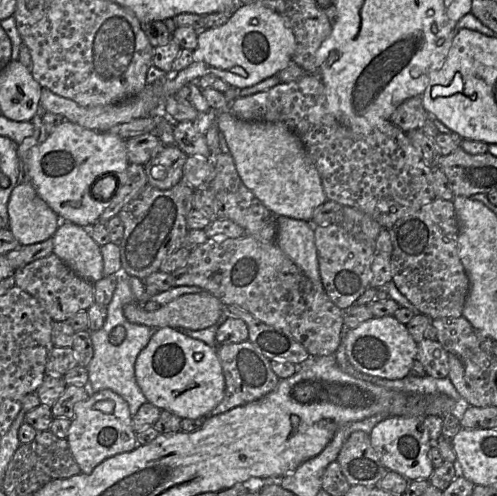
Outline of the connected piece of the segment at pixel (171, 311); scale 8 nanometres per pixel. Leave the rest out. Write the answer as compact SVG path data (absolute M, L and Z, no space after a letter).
M202 291L180 296L154 312L145 311L138 303L125 305L123 312L129 322L153 329L170 327L202 330L223 318L223 307L218 298L208 291Z

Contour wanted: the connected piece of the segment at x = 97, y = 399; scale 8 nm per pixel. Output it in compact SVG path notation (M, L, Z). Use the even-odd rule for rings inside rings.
M104 389L91 393L88 399L75 405L74 412L66 440L83 474L92 473L104 460L131 452L139 446L128 403L112 390Z

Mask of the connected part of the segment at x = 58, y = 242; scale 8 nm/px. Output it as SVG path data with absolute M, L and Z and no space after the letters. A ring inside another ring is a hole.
M70 222L61 223L53 236L53 245L53 254L84 280L94 284L105 277L101 246L93 240L86 228Z

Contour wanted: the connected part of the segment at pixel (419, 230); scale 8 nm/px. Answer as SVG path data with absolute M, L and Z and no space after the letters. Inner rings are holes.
M436 197L390 229L392 282L418 313L430 319L462 316L470 281L458 255L459 223L452 200Z

